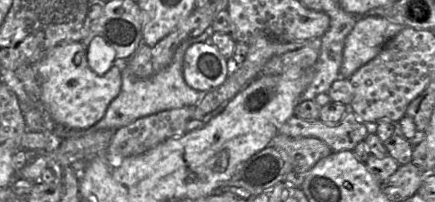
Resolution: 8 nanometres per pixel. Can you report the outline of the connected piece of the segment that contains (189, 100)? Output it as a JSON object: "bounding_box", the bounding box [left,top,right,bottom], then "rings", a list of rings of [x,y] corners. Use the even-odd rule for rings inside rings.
{"bounding_box":[52,30,212,139],"rings":[[[206,30],[200,36],[182,42],[177,48],[171,64],[162,71],[146,79],[134,78],[126,69],[124,69],[124,62],[126,60],[116,60],[114,64],[118,66],[121,73],[121,90],[118,96],[107,107],[102,119],[86,130],[69,130],[56,125],[56,128],[54,128],[54,133],[52,134],[58,136],[59,138],[65,139],[77,138],[102,129],[112,129],[116,131],[129,125],[137,119],[149,115],[167,110],[198,105],[198,103],[203,100],[206,93],[202,93],[190,88],[186,84],[182,73],[184,54],[187,48],[194,43],[212,44],[211,31]]]}

